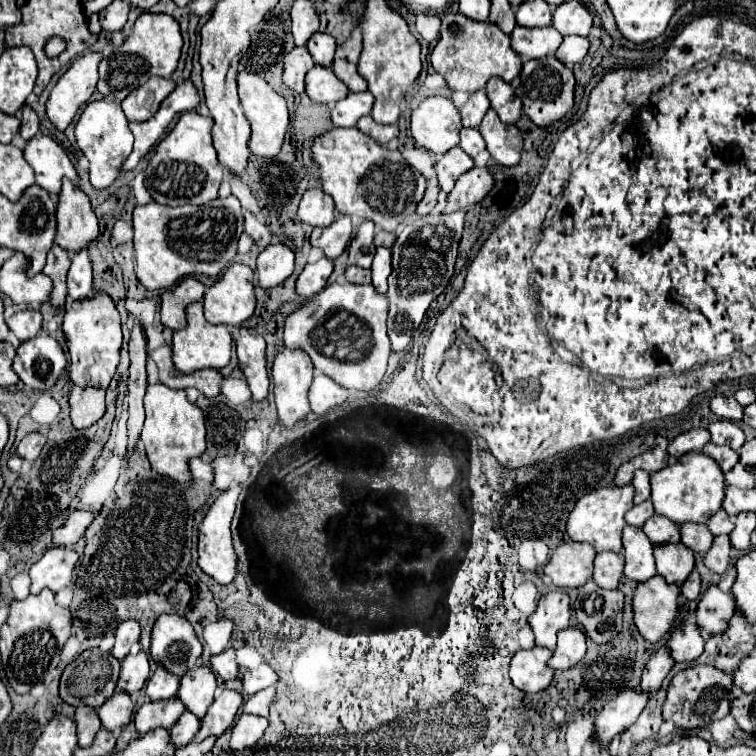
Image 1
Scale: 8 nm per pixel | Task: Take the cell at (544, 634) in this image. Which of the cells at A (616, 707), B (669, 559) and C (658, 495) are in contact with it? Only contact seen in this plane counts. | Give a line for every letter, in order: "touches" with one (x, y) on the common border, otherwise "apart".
A: apart
B: apart
C: apart

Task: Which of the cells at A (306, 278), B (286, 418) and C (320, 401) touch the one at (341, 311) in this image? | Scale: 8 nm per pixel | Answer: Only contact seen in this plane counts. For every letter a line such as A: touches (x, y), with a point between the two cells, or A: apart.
A: touches (316, 294)
B: touches (303, 351)
C: touches (334, 381)

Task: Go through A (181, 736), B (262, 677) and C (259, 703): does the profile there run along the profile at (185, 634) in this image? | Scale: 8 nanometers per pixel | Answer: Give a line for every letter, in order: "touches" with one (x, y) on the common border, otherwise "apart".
A: apart
B: apart
C: apart

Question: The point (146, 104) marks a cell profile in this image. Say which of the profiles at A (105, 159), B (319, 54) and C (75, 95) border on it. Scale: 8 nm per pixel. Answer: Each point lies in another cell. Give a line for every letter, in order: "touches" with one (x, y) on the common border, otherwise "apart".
A: touches (124, 113)
B: apart
C: apart

